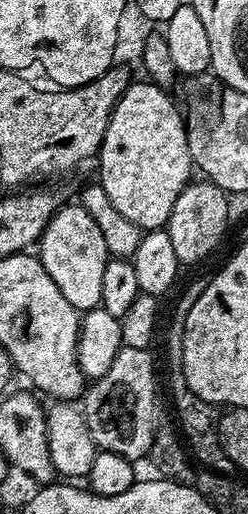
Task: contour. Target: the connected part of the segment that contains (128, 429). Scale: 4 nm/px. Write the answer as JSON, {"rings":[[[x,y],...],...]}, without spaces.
{"rings":[[[121,346],[110,372],[95,379],[82,395],[84,419],[101,451],[109,450],[129,460],[149,453],[156,439],[156,366],[148,350]]]}

